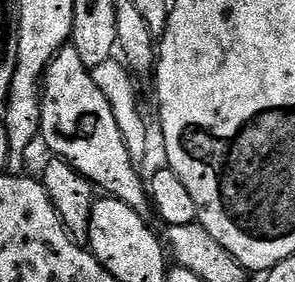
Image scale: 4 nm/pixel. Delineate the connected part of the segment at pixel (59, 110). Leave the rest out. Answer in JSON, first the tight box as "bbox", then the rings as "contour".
{"bbox":[40,46,150,214],"contour":[[[66,46],[58,50],[55,58],[47,66],[45,79],[41,82],[41,130],[40,143],[45,143],[53,151],[52,155],[59,160],[65,160],[83,178],[87,178],[102,193],[108,194],[112,199],[131,206],[131,210],[145,214],[150,211],[149,190],[146,181],[141,180],[137,173],[135,161],[131,158],[127,146],[123,142],[123,136],[119,130],[119,124],[115,122],[115,114],[111,110],[111,102],[107,102],[107,96],[99,86],[95,86],[95,78],[90,68],[83,66],[83,60],[79,58],[79,50],[72,46]]]}

